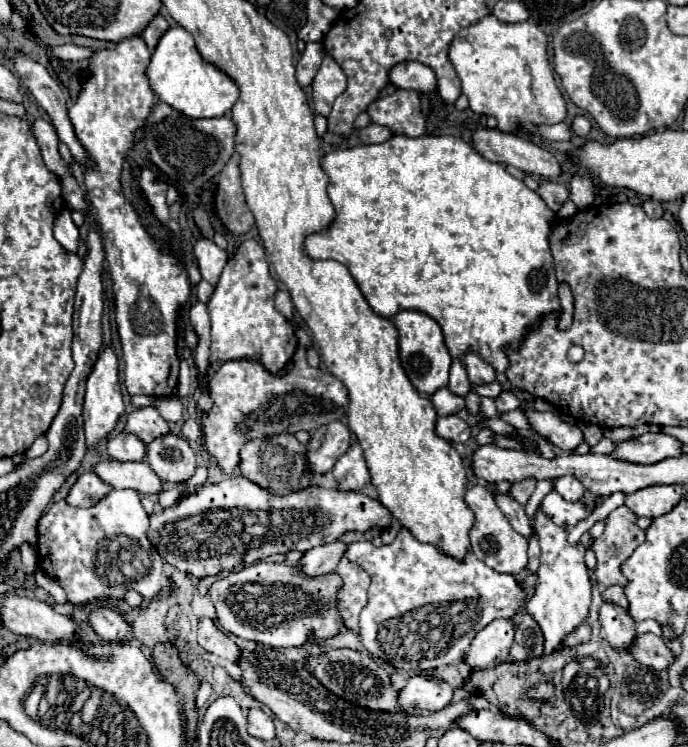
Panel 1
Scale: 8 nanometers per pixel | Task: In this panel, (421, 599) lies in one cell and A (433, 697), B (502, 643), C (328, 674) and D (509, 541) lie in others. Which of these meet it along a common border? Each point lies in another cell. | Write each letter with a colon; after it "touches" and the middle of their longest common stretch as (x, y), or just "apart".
A: touches (421, 673)
B: touches (483, 628)
C: touches (377, 658)
D: touches (489, 566)

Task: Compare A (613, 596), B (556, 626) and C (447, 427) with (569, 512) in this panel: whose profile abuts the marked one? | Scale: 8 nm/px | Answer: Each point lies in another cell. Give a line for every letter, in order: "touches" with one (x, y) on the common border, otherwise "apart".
A: apart
B: touches (552, 520)
C: apart

